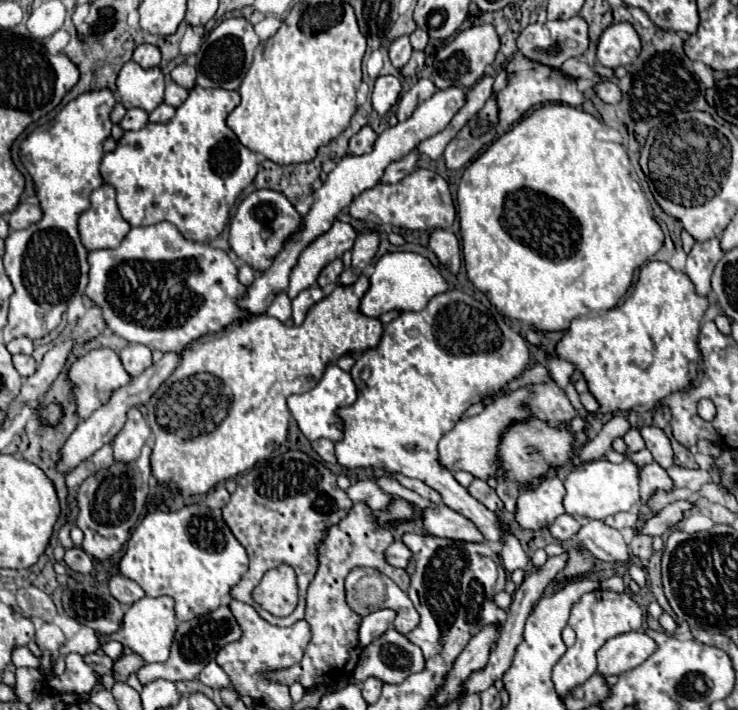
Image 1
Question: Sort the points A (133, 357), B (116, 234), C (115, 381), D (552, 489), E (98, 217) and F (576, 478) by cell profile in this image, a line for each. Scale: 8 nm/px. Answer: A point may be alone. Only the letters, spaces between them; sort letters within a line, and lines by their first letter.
A
B E
C
D
F

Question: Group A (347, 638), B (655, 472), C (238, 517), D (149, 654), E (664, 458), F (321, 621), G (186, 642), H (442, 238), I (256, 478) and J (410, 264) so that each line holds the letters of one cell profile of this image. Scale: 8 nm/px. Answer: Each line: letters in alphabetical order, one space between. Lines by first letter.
A F
B
C I
D
E
G
H
J

